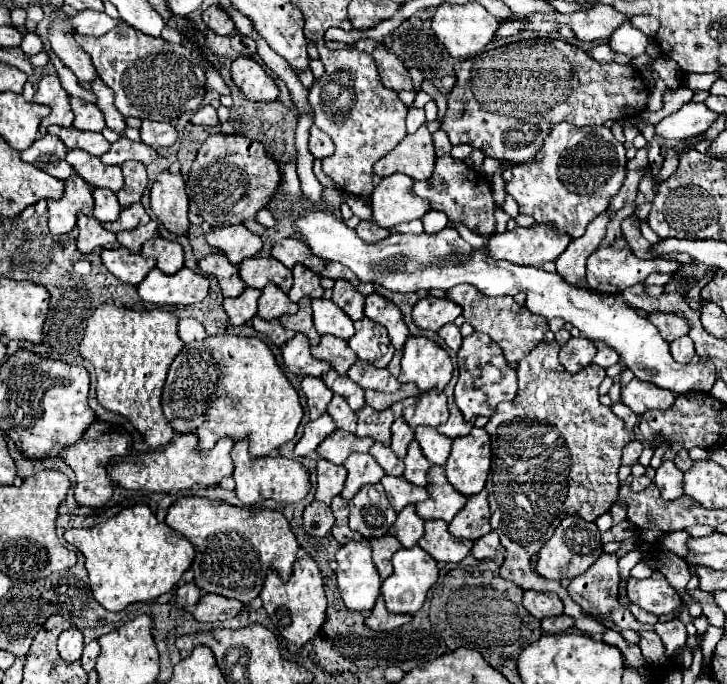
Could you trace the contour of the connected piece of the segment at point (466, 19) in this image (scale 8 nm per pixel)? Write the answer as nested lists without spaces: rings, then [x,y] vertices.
[[[442,3],[432,19],[432,29],[436,39],[448,49],[448,53],[456,59],[466,59],[474,57],[480,53],[494,37],[498,29],[498,21],[494,15],[490,15],[482,5],[478,3],[466,3],[466,5],[452,5],[452,3]]]

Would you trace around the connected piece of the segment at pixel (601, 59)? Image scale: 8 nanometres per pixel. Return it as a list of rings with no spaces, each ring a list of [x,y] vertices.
[[[600,43],[600,45],[592,47],[592,49],[588,51],[588,55],[590,55],[594,61],[598,61],[598,63],[622,63],[622,65],[628,65],[628,63],[630,63],[630,59],[628,59],[626,55],[614,53],[606,43]]]

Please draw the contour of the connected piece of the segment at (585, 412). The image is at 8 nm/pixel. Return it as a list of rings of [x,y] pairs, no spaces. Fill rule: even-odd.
[[[540,341],[520,363],[518,363],[518,397],[510,403],[498,405],[490,421],[486,423],[486,433],[490,435],[492,443],[492,469],[486,481],[488,491],[488,503],[490,503],[490,525],[500,535],[500,543],[506,549],[504,563],[500,567],[500,577],[506,581],[516,583],[522,589],[534,589],[534,591],[552,591],[556,593],[564,603],[564,613],[576,619],[576,627],[582,633],[590,635],[602,635],[604,625],[600,625],[596,619],[582,615],[582,609],[578,603],[570,601],[568,591],[556,583],[546,581],[540,575],[536,575],[530,567],[532,555],[540,551],[540,547],[552,537],[556,527],[562,519],[568,515],[578,515],[584,521],[596,521],[602,513],[608,513],[610,507],[618,499],[618,467],[624,445],[632,441],[630,431],[624,427],[624,421],[618,419],[610,407],[604,407],[598,401],[598,385],[602,383],[604,369],[590,363],[576,375],[566,373],[562,365],[558,363],[558,343],[556,341]]]

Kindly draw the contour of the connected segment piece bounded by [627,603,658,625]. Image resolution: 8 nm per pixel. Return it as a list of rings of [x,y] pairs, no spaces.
[[[631,603],[630,606],[627,608],[638,621],[644,624],[651,624],[654,625],[658,622],[658,616],[644,611],[638,605]]]

